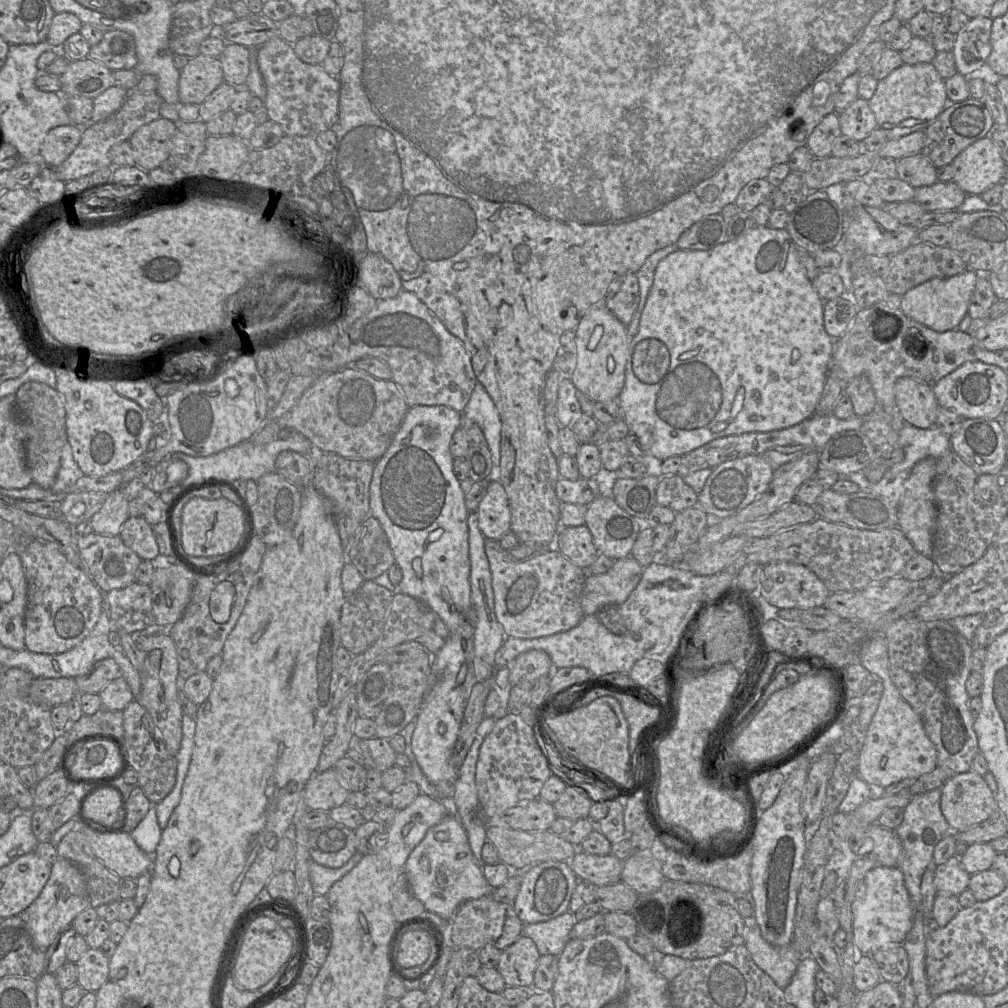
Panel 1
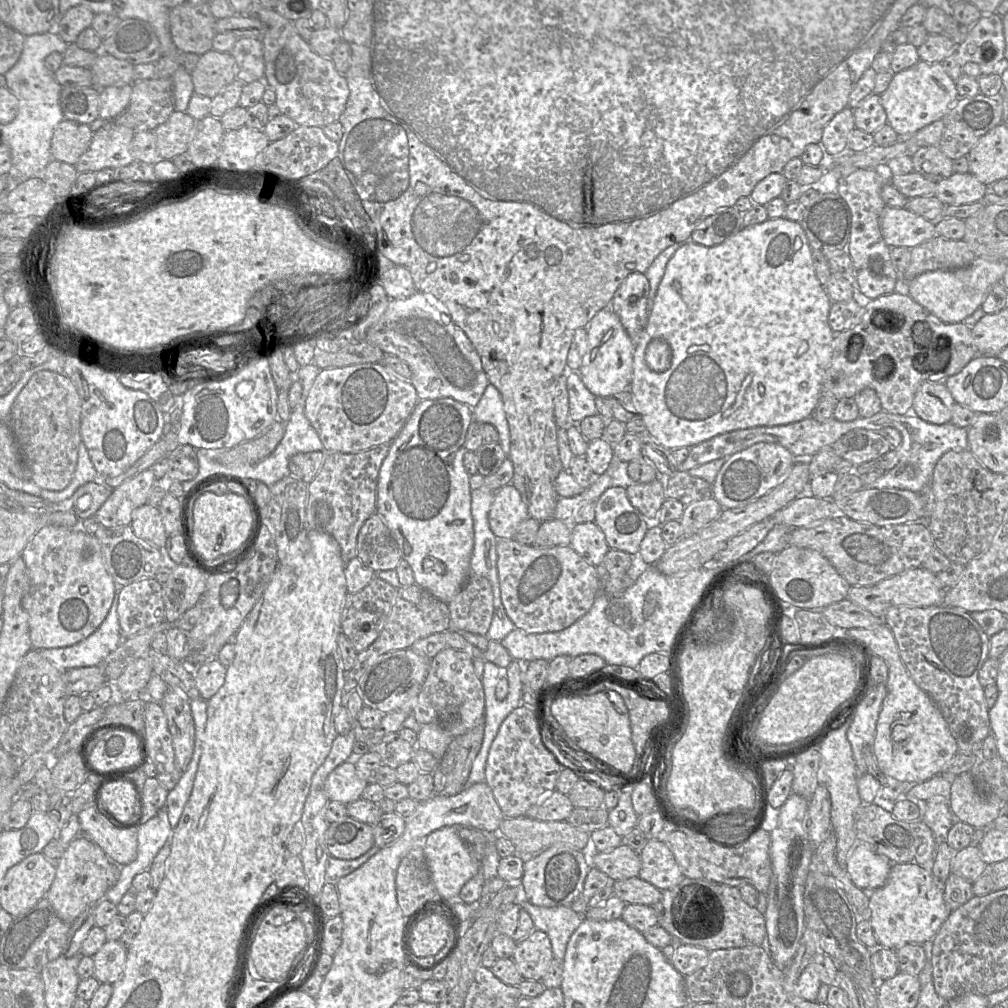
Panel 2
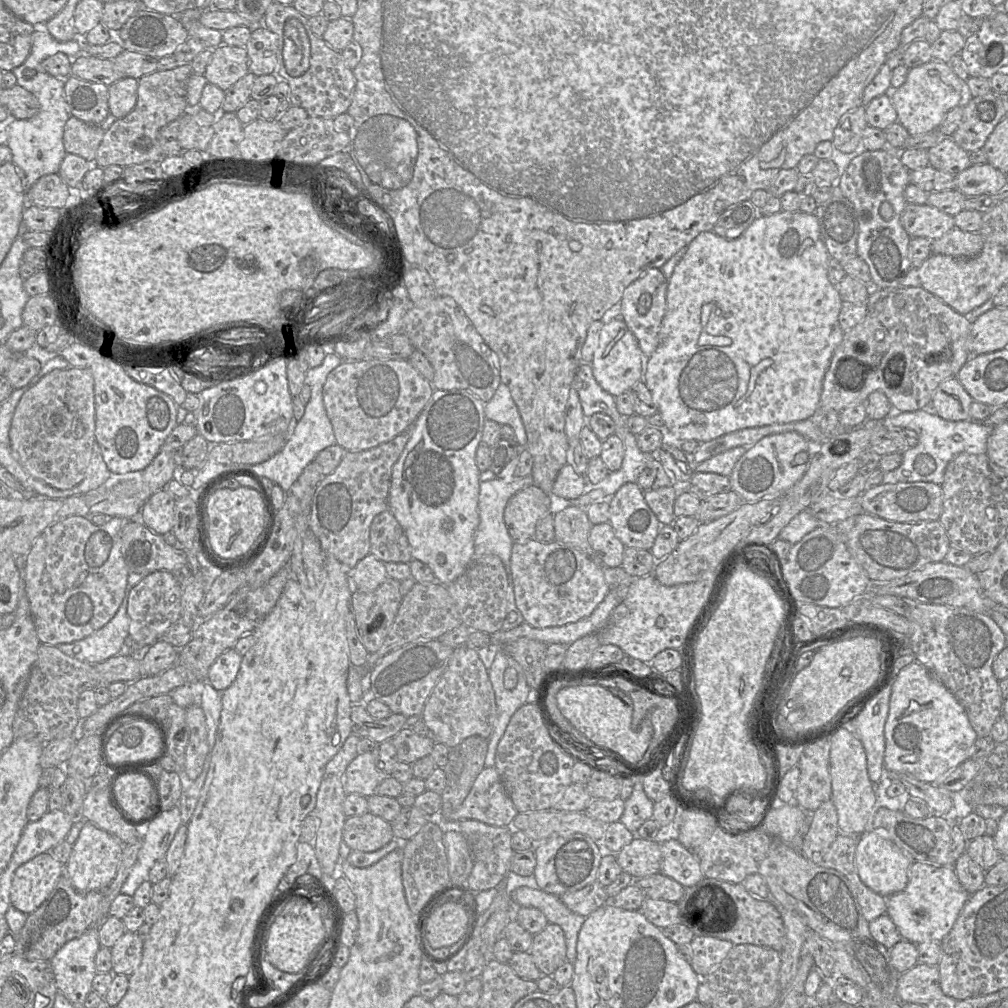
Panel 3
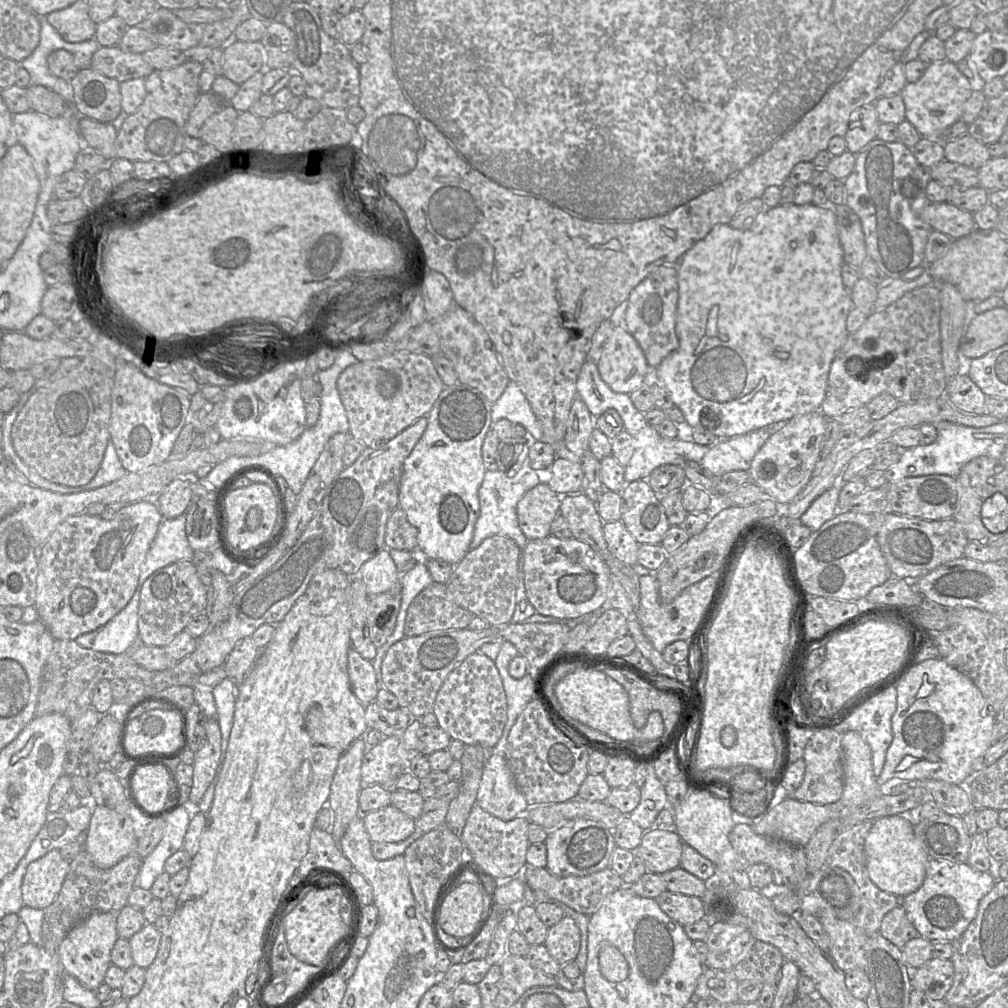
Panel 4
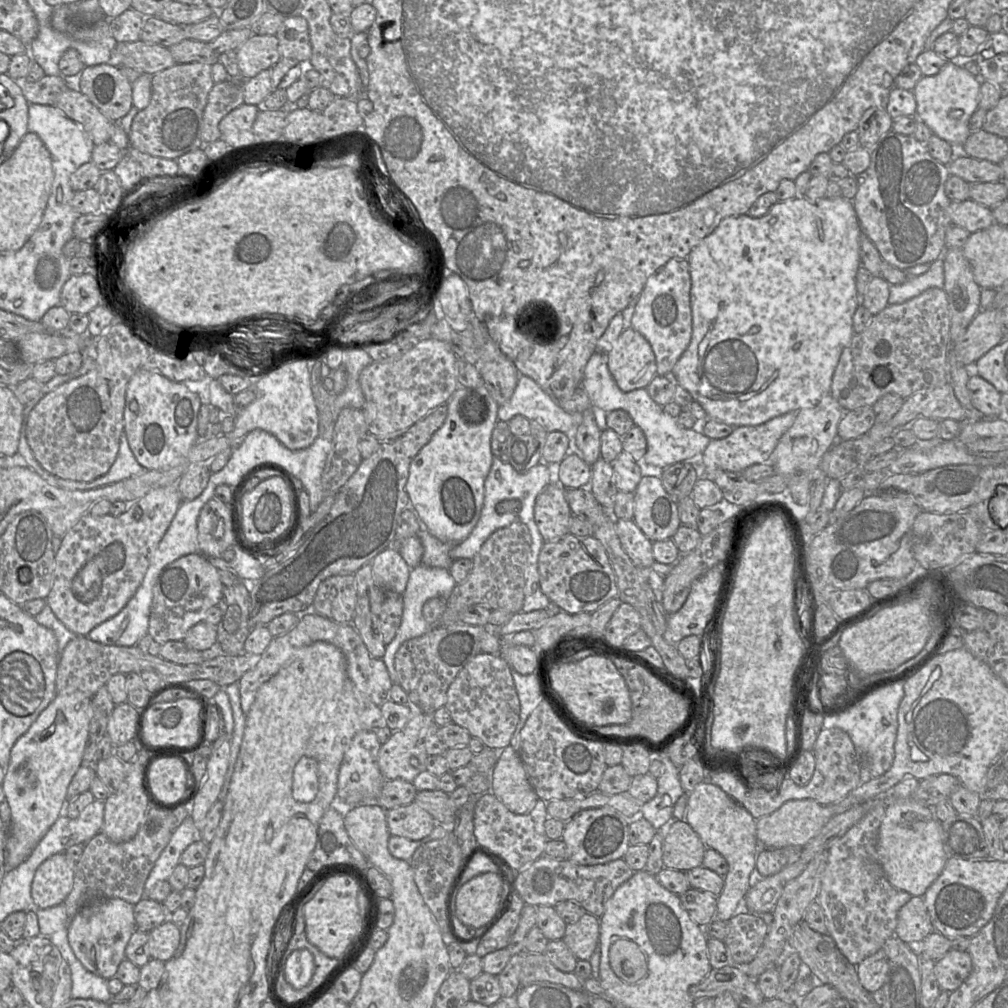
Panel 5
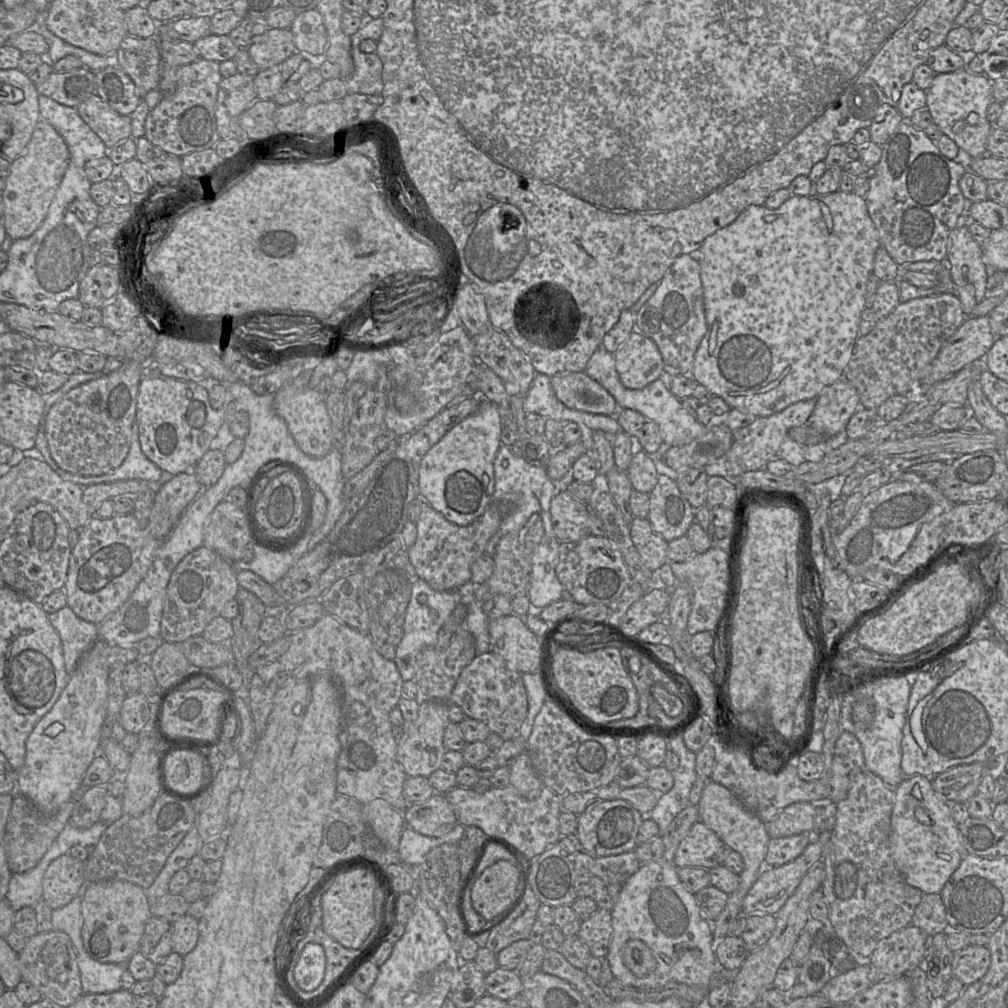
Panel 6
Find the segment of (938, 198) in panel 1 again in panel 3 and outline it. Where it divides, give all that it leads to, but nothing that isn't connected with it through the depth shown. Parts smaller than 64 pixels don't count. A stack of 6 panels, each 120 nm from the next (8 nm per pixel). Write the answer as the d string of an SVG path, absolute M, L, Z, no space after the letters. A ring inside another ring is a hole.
M987 162L971 165L956 175L955 189L966 197L999 193L1006 186L1007 174Z

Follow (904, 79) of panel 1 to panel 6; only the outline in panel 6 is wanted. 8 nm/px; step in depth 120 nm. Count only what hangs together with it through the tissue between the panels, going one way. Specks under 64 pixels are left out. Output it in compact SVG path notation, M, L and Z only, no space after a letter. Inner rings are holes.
M966 67L936 74L931 87L926 90L926 108L933 123L972 158L987 154L987 140L993 125L988 121L986 111L993 100L992 81L985 75L969 72Z

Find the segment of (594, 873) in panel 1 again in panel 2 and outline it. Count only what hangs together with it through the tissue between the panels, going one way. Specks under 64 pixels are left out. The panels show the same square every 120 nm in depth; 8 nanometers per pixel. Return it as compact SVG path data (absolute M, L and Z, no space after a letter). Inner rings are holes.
M623 844L606 852L590 851L590 863L592 867L605 873L611 881L638 877L641 869L639 853Z

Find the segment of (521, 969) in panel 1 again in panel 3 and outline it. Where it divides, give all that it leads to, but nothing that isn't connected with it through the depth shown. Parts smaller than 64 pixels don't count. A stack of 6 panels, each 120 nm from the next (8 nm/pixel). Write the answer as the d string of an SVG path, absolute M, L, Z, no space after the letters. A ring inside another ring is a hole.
M548 924L540 933L533 936L529 953L540 972L544 976L549 976L567 961L566 951L563 930L556 924Z

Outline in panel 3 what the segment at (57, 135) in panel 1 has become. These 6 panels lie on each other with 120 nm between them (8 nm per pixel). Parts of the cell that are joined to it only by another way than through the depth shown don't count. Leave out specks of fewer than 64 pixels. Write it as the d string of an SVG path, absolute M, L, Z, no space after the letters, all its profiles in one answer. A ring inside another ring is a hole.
M70 116L64 127L63 143L67 154L74 154L94 164L96 152L105 131Z

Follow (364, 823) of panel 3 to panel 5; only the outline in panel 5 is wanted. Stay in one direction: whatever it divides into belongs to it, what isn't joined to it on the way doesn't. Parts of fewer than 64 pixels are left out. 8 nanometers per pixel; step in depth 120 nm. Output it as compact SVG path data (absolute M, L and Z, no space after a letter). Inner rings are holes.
M417 803L386 810L386 819L391 836L421 840L434 830L436 821Z

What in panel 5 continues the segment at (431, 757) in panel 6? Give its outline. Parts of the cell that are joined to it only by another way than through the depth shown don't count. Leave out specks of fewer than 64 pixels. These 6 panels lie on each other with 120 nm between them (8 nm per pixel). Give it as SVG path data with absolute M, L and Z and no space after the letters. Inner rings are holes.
M414 712L405 727L393 731L392 736L381 744L378 766L384 778L411 782L426 771L429 755L424 746L431 725L436 724L432 714Z

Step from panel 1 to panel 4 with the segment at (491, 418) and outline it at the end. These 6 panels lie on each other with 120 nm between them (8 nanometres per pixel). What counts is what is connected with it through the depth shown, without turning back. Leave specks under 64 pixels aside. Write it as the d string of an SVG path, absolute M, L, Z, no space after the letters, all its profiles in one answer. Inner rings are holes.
M513 381L506 386L501 396L492 404L492 422L508 419L514 424L522 425L532 440L541 441L541 426L532 411L530 403L520 387Z

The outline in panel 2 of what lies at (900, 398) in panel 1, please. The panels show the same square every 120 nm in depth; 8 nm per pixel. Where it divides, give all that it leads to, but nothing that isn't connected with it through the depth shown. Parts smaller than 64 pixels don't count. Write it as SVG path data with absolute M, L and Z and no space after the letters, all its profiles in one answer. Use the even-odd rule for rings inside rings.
M924 382L915 393L911 413L932 424L946 424L955 404L944 382Z

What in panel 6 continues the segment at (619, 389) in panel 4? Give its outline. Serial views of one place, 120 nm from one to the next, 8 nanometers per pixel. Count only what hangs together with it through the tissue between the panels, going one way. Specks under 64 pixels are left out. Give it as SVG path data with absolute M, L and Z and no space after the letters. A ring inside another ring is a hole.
M636 330L613 355L620 381L628 389L643 389L665 375L656 343Z

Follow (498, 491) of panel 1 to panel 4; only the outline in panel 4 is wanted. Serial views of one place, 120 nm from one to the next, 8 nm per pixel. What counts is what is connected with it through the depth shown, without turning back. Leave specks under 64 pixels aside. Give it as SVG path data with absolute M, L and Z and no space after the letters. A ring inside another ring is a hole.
M541 482L528 490L516 506L518 525L529 540L538 540L550 535L550 525L561 504L561 495L546 483Z

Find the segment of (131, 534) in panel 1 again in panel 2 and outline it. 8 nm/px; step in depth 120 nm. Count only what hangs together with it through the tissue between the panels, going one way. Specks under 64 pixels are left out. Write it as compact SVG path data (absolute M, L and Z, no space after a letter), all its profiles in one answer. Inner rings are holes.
M145 503L134 510L130 526L141 540L156 547L165 547L167 534L159 509Z

